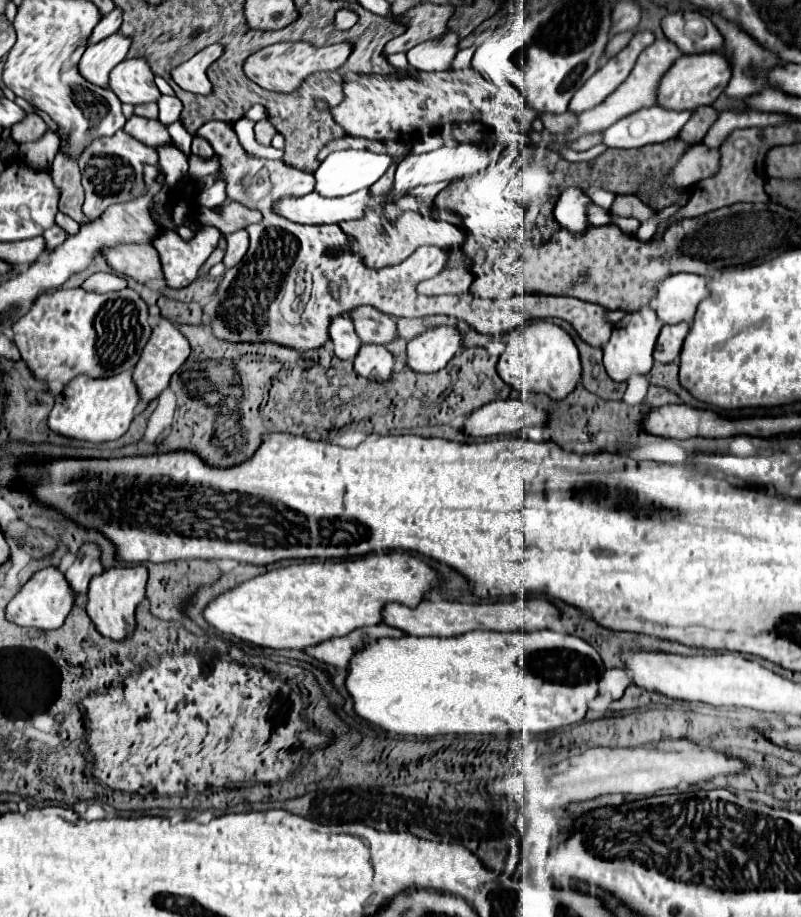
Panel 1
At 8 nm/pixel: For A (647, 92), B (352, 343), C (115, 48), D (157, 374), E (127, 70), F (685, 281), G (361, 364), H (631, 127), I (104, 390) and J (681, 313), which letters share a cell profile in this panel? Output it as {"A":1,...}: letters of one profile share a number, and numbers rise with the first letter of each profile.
{"A":1,"B":2,"C":3,"D":4,"E":5,"F":6,"G":7,"H":8,"I":9,"J":6}

